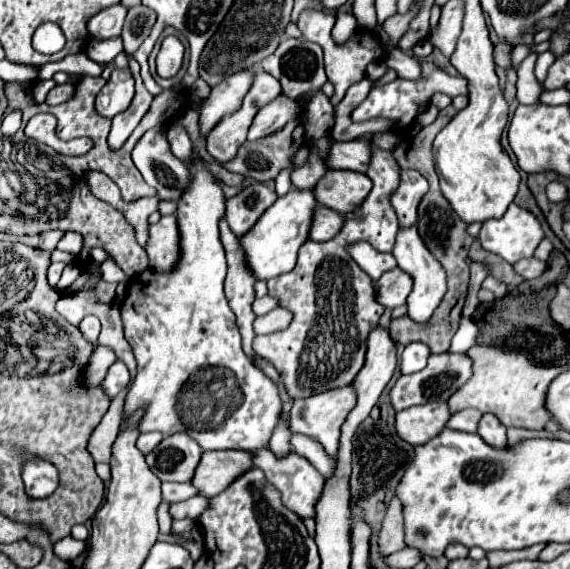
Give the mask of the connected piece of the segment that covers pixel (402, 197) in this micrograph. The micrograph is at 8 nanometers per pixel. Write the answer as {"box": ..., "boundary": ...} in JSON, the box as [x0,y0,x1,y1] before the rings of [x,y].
{"box":[391,170,429,228],"boundary":[[[417,170],[401,172],[401,184],[391,194],[391,206],[397,212],[401,228],[407,228],[407,224],[417,222],[417,206],[427,188],[429,188],[427,180]]]}

